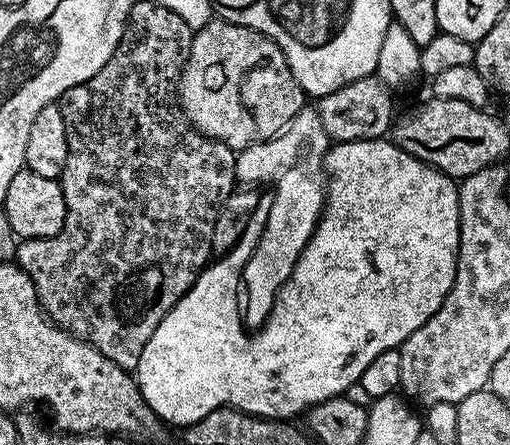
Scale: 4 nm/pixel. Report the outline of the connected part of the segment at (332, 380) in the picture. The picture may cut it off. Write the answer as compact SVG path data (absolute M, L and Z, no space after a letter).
M363 139L362 141L350 141L349 143L333 142L328 148L328 154L324 156L323 171L327 175L326 198L324 210L320 213L320 219L316 222L316 228L312 239L306 245L306 249L298 257L294 265L292 275L288 279L288 286L283 287L276 295L276 304L263 327L255 332L251 339L246 330L242 318L242 280L246 261L250 261L252 250L264 231L268 220L268 214L272 208L272 199L261 197L257 208L246 225L245 232L236 245L224 255L213 258L208 266L197 275L194 285L179 301L162 317L158 329L146 341L146 349L142 349L142 357L138 357L138 365L134 372L134 378L146 405L165 424L177 423L180 429L189 427L194 421L202 421L206 413L214 413L219 407L232 407L235 411L244 411L247 415L257 415L263 419L279 419L281 421L295 420L295 415L303 416L314 405L322 401L332 399L336 395L343 395L344 390L355 383L360 382L362 373L380 353L386 350L399 348L405 343L446 301L446 293L454 285L454 273L456 272L456 258L458 257L458 245L460 244L460 188L457 180L451 179L446 173L442 173L437 167L431 167L423 163L418 157L406 153L395 141L382 139Z

